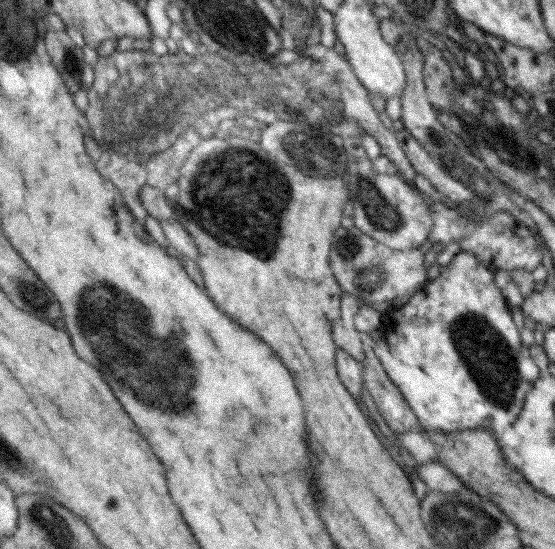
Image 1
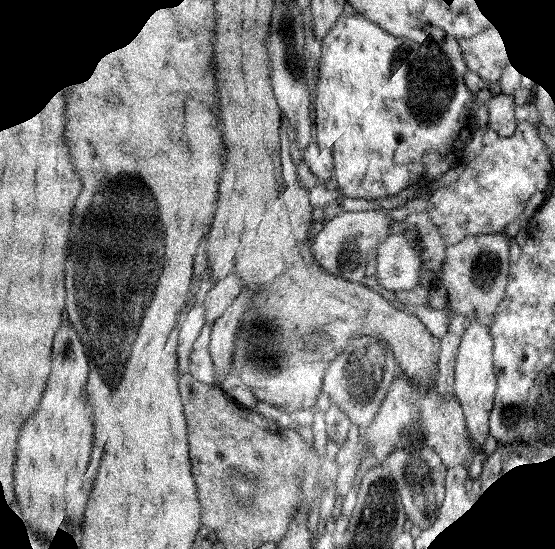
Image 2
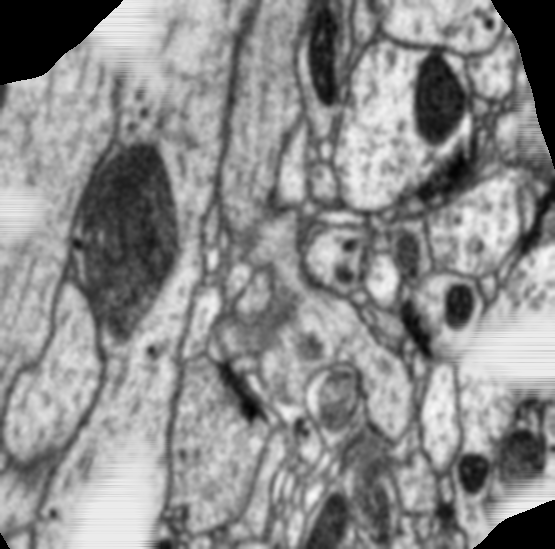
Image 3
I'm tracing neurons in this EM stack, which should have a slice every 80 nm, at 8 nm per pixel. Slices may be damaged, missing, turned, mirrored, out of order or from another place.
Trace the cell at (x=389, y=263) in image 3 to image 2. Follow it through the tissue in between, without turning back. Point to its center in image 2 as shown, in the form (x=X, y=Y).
(x=396, y=270)

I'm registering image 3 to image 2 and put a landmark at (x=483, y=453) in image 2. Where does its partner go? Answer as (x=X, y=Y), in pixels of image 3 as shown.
(x=443, y=504)

